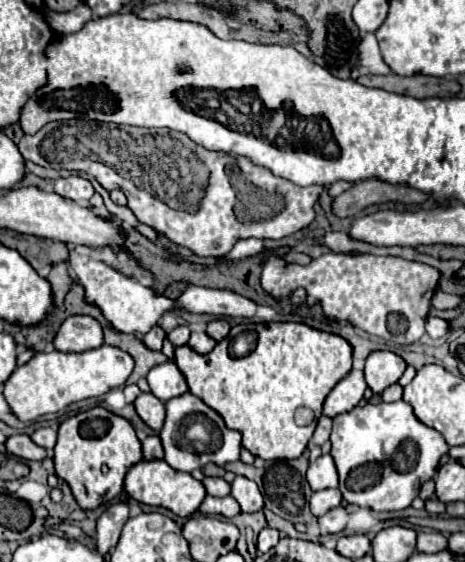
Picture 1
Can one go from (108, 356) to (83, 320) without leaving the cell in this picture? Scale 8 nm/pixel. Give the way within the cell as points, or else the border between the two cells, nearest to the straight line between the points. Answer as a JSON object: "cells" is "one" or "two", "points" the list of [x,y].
{"cells":"two","points":[[52,348],[54,350],[62,352],[82,353],[83,351],[89,351],[89,349],[96,349],[97,347],[100,347],[104,344]]}

